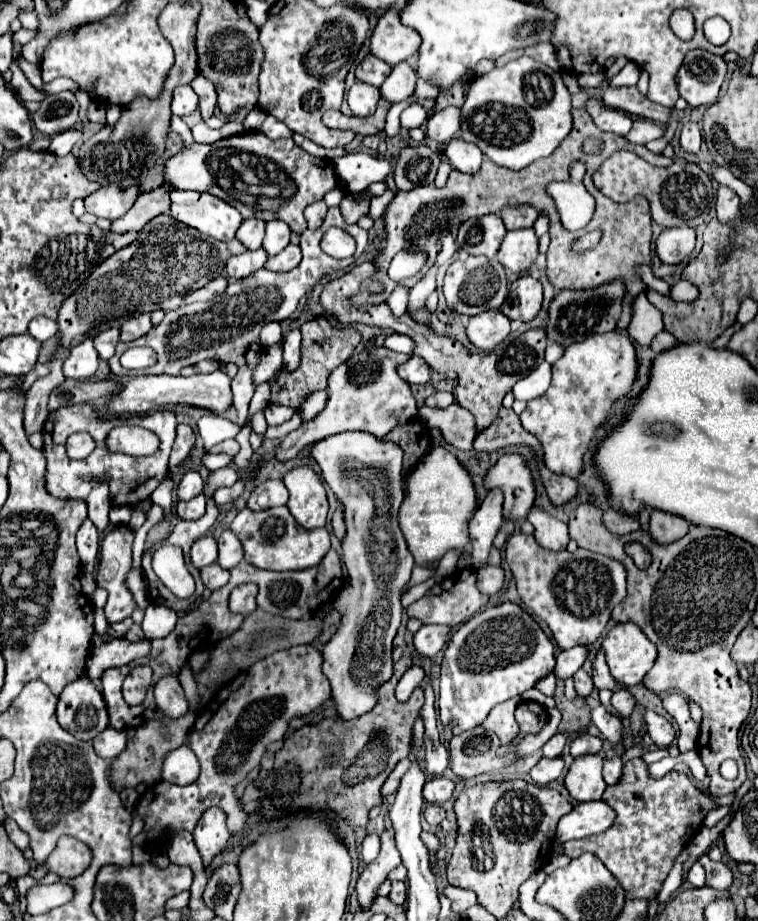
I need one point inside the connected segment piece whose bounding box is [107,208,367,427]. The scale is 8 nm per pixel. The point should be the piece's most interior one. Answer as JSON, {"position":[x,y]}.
{"position":[226,329]}

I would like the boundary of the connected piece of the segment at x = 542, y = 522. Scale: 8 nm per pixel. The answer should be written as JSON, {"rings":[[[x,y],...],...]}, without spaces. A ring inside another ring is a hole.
{"rings":[[[533,506],[533,510],[529,512],[527,520],[535,526],[535,540],[547,548],[547,550],[565,550],[567,542],[569,542],[569,534],[567,534],[567,524],[563,524],[561,520],[557,520],[555,516],[551,516],[547,510]]]}

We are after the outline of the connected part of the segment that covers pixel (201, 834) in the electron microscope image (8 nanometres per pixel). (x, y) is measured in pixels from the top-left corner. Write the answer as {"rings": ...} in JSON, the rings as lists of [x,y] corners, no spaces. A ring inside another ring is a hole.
{"rings":[[[213,806],[199,818],[193,830],[193,838],[205,866],[209,866],[213,856],[227,846],[229,836],[229,828],[225,828],[225,812],[221,812],[219,808]]]}

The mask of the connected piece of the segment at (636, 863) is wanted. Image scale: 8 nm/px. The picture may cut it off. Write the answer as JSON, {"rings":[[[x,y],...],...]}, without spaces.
{"rings":[[[641,758],[627,760],[623,772],[621,784],[609,786],[603,792],[603,802],[617,812],[613,826],[593,838],[565,842],[563,852],[569,858],[593,852],[623,886],[625,898],[653,898],[659,894],[679,852],[695,836],[697,828],[703,826],[707,812],[717,808],[717,804],[681,772],[673,770],[653,780]]]}

